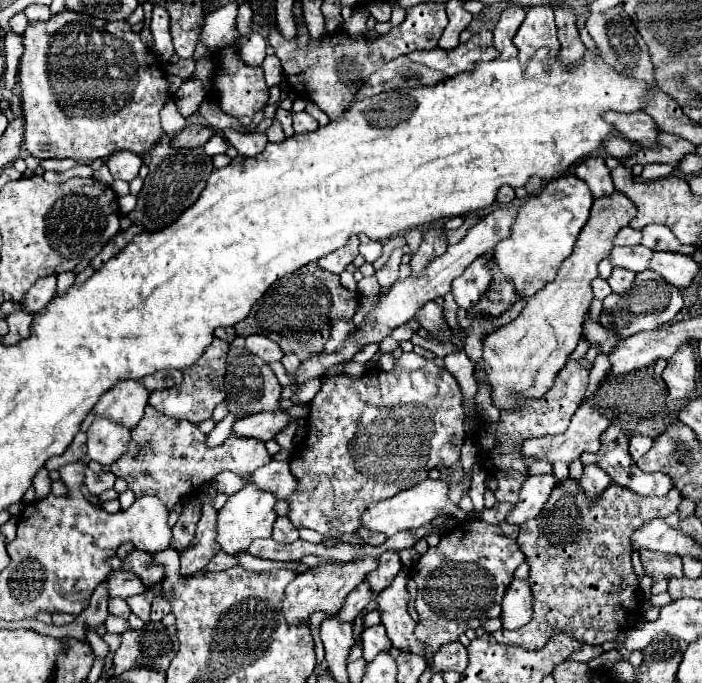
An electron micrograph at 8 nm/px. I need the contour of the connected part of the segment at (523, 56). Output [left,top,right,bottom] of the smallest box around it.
[514,6,560,66]

